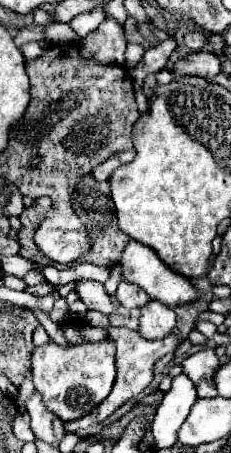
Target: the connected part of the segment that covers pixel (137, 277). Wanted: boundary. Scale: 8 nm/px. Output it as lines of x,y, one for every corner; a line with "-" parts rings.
130,241
128,247
124,249
122,257
120,257
120,265
122,265
122,277
140,285
152,299
158,299
160,303
168,305
168,307
178,307
178,305
190,305
196,303
202,295
198,293
198,289
190,283
190,279
174,273
168,269
168,265
164,265
164,261
160,261
160,257
146,245
140,245
138,241

